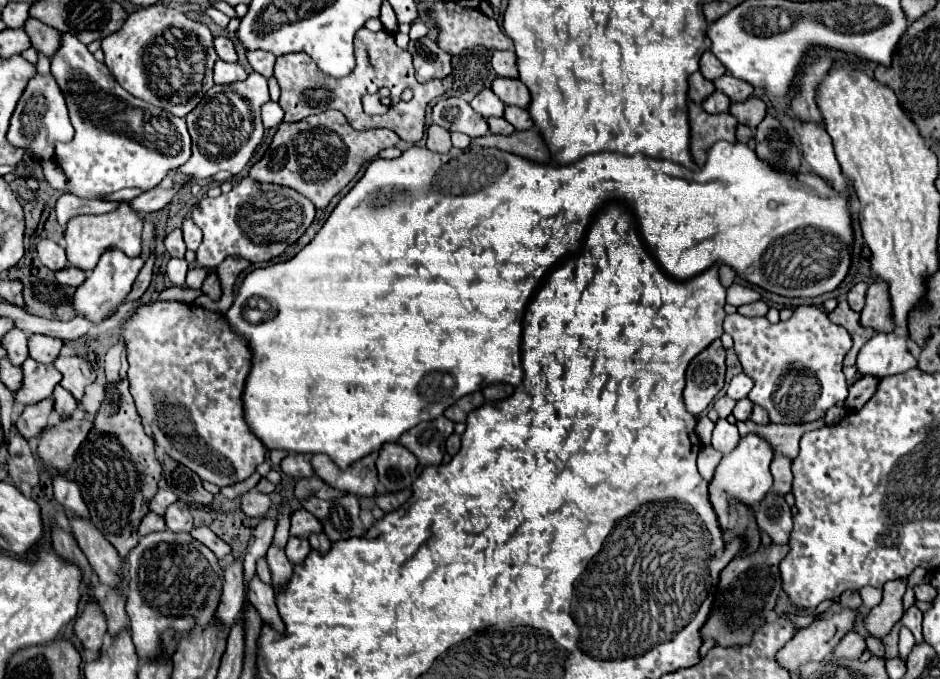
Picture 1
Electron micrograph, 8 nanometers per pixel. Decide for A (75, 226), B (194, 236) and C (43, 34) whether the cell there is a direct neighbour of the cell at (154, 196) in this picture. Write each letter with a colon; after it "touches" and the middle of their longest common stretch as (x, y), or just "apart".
A: touches (132, 208)
B: apart
C: apart

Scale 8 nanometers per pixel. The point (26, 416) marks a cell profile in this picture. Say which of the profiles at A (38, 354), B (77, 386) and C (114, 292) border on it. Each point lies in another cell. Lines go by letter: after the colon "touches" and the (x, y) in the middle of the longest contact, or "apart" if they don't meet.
A: apart
B: apart
C: apart

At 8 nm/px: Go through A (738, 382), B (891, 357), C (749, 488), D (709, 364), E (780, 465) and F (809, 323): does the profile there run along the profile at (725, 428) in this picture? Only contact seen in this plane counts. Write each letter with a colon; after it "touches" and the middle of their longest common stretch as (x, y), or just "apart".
A: apart
B: apart
C: touches (734, 448)
D: apart
E: apart
F: apart

